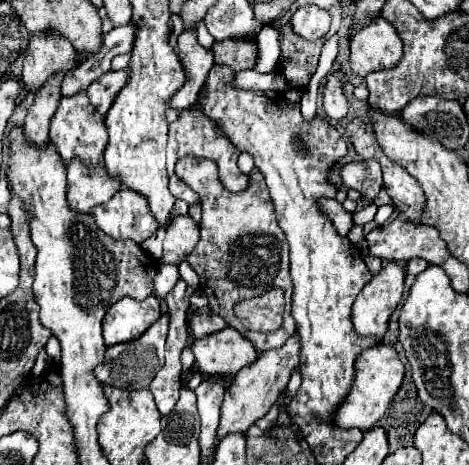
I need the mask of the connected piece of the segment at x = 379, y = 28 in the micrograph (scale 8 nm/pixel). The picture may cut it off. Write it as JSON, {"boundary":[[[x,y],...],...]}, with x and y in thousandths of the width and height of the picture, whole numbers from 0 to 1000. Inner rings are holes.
{"boundary":[[[806,34],[793,56],[776,60],[746,86],[746,146],[772,168],[802,151],[836,151],[853,125],[853,77],[814,34]]]}

